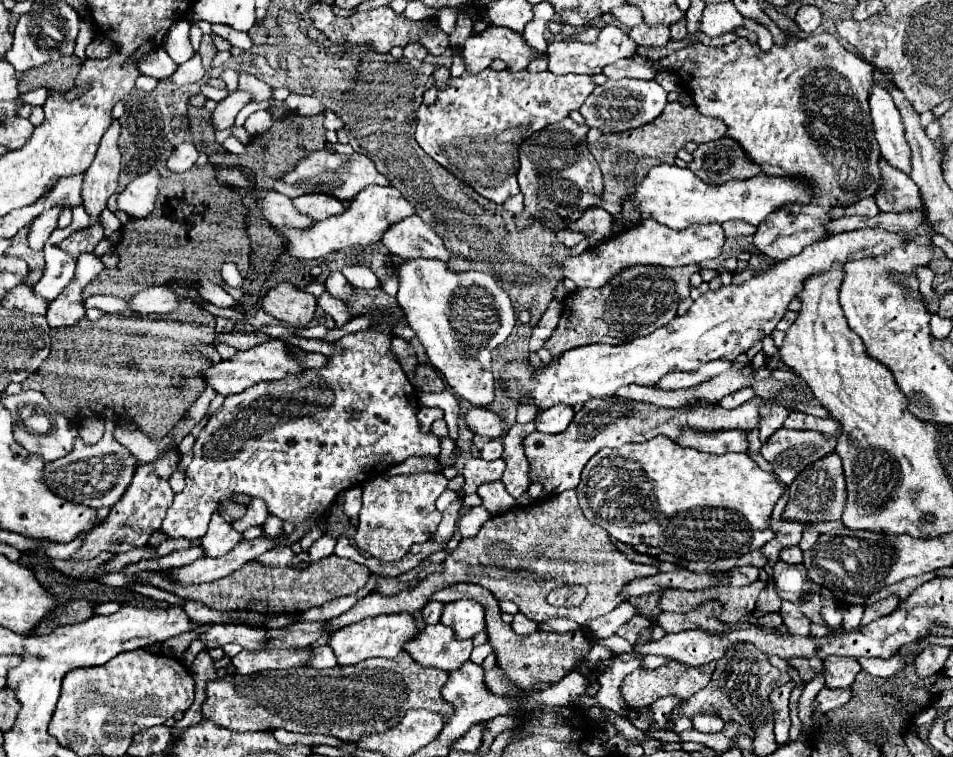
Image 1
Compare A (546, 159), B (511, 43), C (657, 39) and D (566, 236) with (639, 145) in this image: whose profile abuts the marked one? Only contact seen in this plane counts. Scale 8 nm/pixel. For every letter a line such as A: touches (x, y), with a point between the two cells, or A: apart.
A: touches (599, 167)
B: apart
C: apart
D: apart

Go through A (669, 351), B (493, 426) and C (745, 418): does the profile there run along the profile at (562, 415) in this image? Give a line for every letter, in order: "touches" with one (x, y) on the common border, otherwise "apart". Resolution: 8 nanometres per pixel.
A: touches (558, 403)
B: apart
C: touches (560, 431)

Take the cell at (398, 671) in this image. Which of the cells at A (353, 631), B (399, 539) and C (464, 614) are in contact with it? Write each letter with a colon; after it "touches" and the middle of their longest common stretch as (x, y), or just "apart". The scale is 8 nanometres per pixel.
A: touches (371, 657)
B: apart
C: apart

